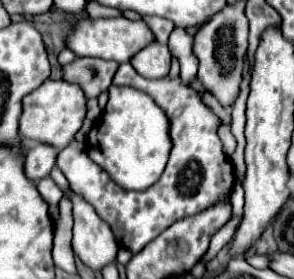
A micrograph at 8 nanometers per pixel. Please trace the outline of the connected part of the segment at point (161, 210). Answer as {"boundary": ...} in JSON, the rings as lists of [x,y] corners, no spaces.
{"boundary":[[[125,62],[120,64],[112,82],[116,86],[132,86],[136,90],[148,92],[170,118],[170,138],[174,146],[170,150],[170,160],[164,174],[156,184],[142,192],[124,190],[88,158],[86,148],[82,148],[82,142],[78,140],[72,140],[72,144],[58,152],[56,166],[68,178],[74,192],[80,192],[96,208],[98,216],[108,222],[116,236],[116,242],[124,248],[130,248],[132,252],[140,252],[150,240],[154,240],[174,222],[186,216],[194,216],[214,204],[230,202],[230,194],[234,188],[234,166],[232,160],[226,158],[226,154],[222,152],[222,140],[218,138],[220,118],[202,102],[198,92],[182,84],[180,76],[148,80],[140,76],[129,62]]]}

